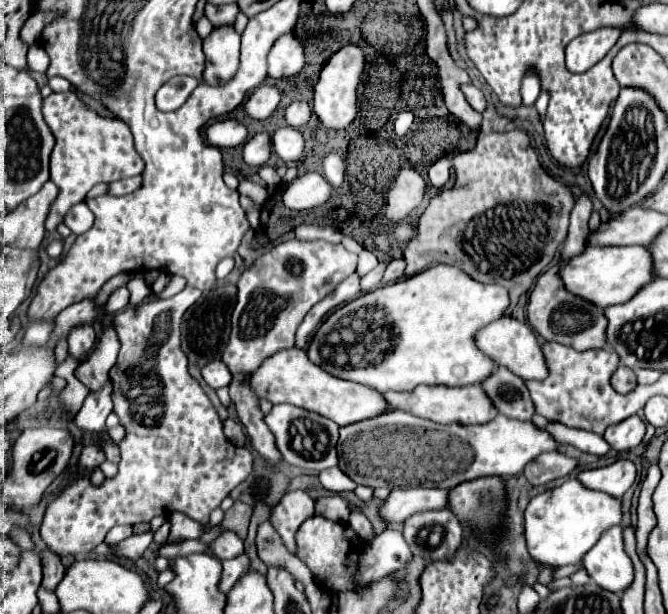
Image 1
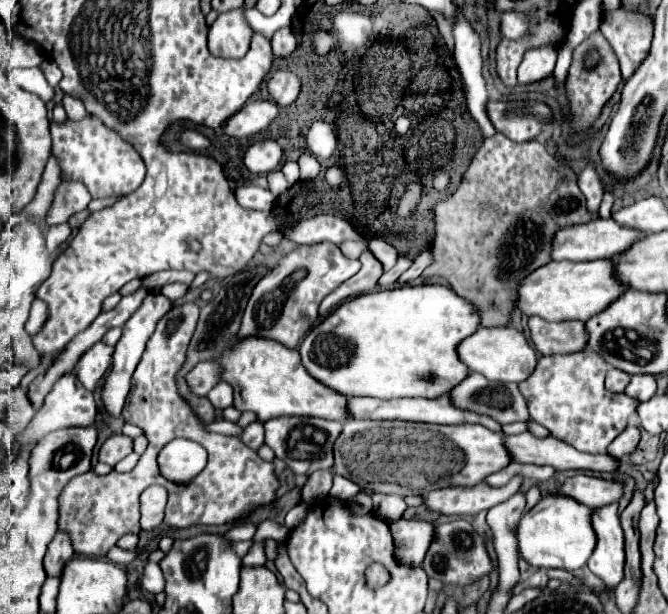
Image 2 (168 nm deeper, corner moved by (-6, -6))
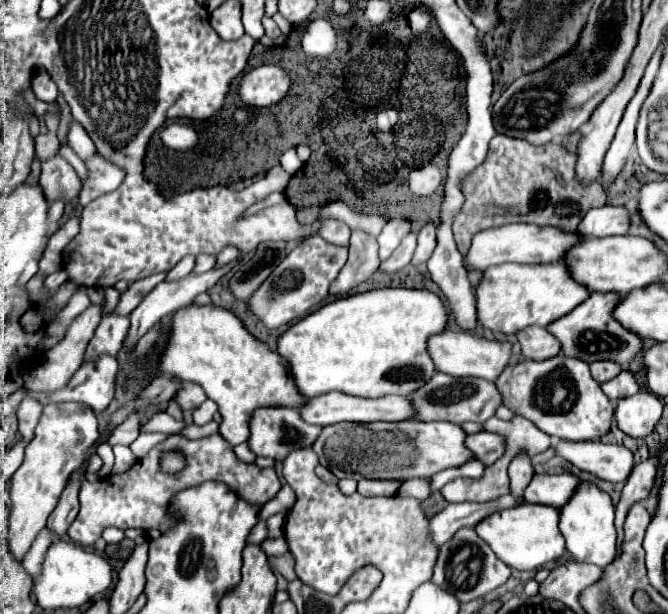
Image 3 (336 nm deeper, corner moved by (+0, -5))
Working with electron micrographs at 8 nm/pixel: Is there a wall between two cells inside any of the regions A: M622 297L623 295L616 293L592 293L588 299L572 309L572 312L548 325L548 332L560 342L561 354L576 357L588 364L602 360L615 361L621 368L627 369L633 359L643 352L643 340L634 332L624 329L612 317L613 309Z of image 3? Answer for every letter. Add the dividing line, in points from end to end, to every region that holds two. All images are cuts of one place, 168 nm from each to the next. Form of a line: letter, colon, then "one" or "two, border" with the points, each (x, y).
A: one

